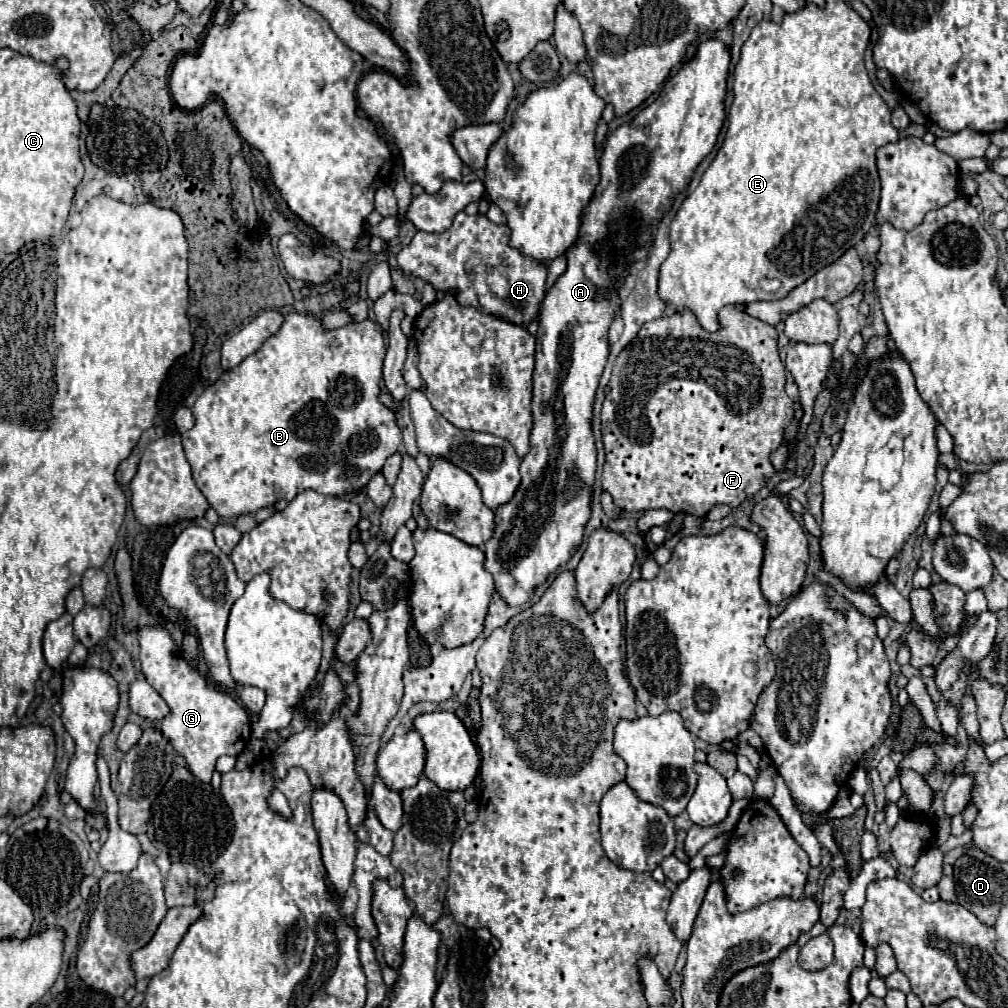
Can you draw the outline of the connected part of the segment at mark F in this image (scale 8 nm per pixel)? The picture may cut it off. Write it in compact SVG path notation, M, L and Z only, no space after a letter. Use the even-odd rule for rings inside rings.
M737 306L721 308L717 332L703 330L691 310L681 310L671 316L661 316L657 320L651 320L649 324L641 328L637 338L629 346L625 346L623 352L617 356L609 388L611 390L601 410L601 430L603 430L603 444L605 444L605 456L607 456L603 466L603 490L609 492L613 496L613 502L627 512L667 508L671 512L687 512L695 516L705 516L717 504L727 504L731 508L737 508L745 498L753 496L759 488L763 488L765 482L775 474L773 466L769 464L769 454L781 446L783 428L785 424L793 420L793 414L795 414L793 402L785 392L785 366L777 352L777 330L745 314Z

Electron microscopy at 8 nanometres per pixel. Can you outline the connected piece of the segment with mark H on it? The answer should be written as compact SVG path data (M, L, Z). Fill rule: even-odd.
M457 212L451 228L447 228L445 232L417 232L411 244L397 254L397 264L403 274L421 278L437 292L455 292L459 304L463 304L461 292L469 286L469 274L483 276L489 292L479 298L481 312L527 328L539 318L539 308L545 298L547 264L527 258L521 252L509 248L509 234L511 230L507 226L493 224L483 214L469 216L465 212Z

